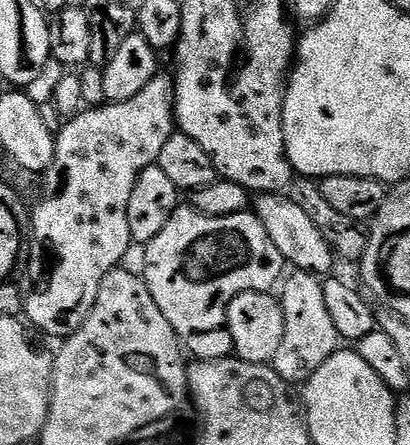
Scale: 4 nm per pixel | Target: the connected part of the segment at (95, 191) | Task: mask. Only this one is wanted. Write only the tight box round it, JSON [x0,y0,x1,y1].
[22,72,174,340]

